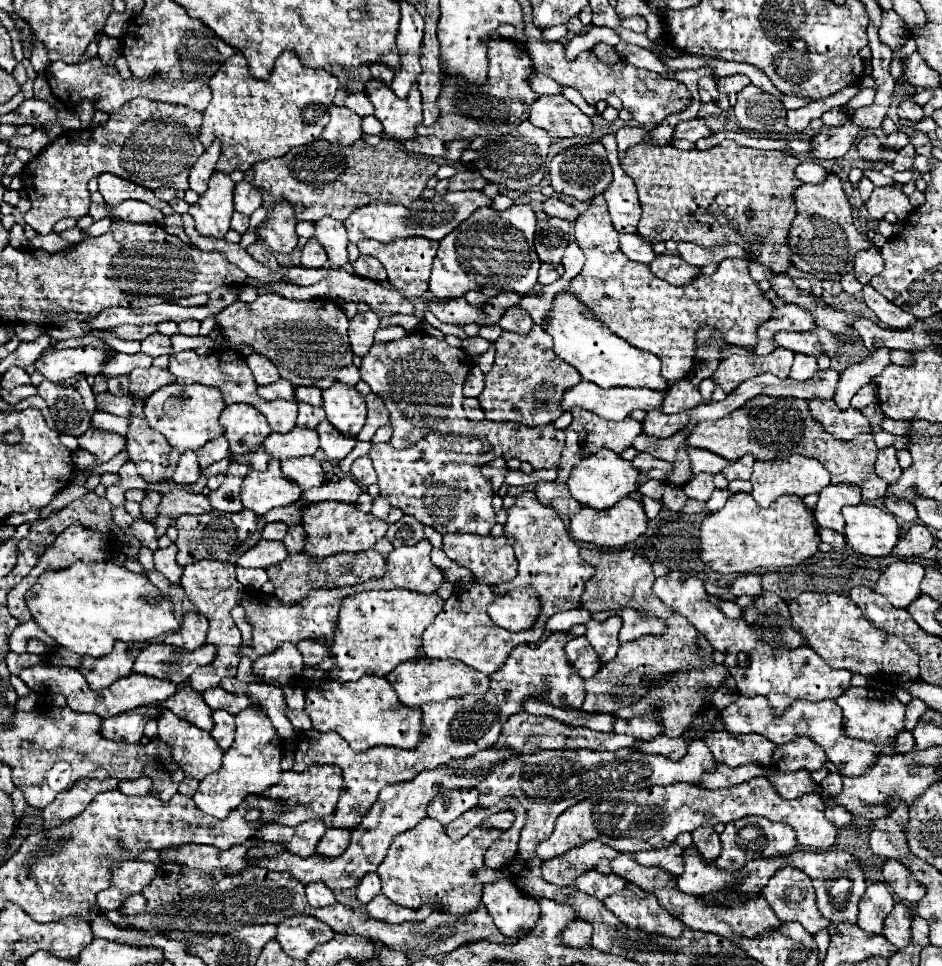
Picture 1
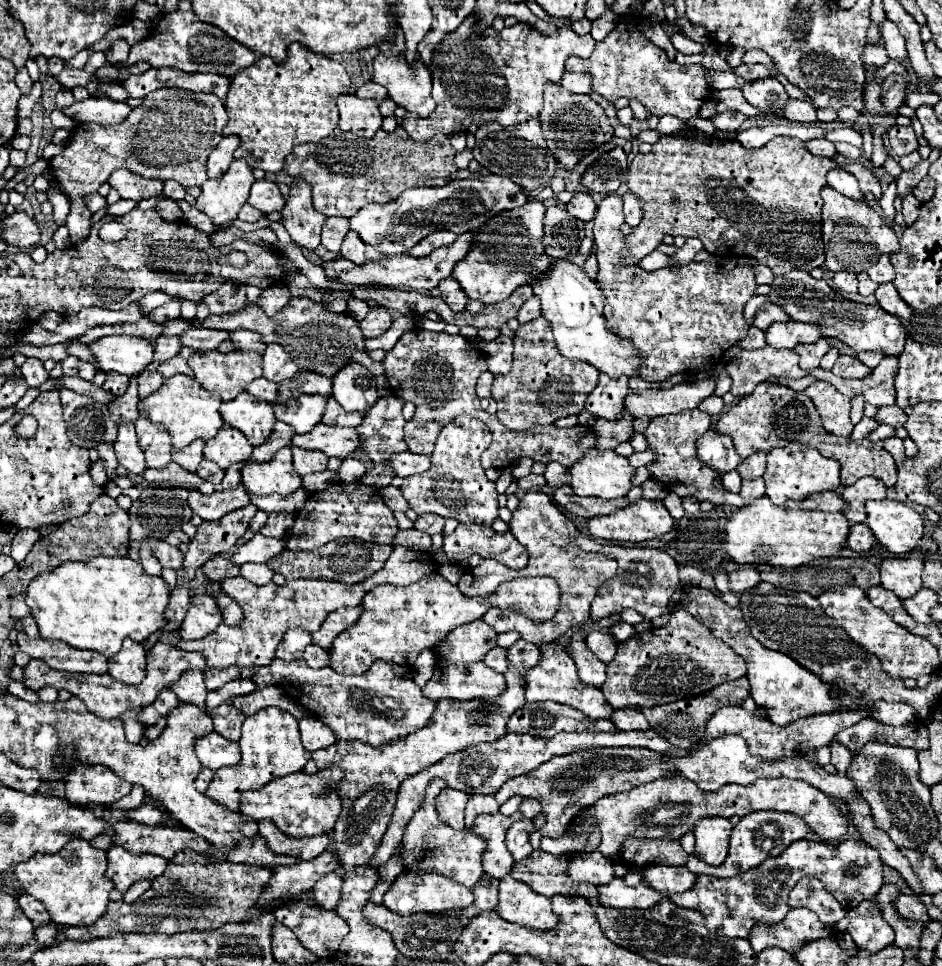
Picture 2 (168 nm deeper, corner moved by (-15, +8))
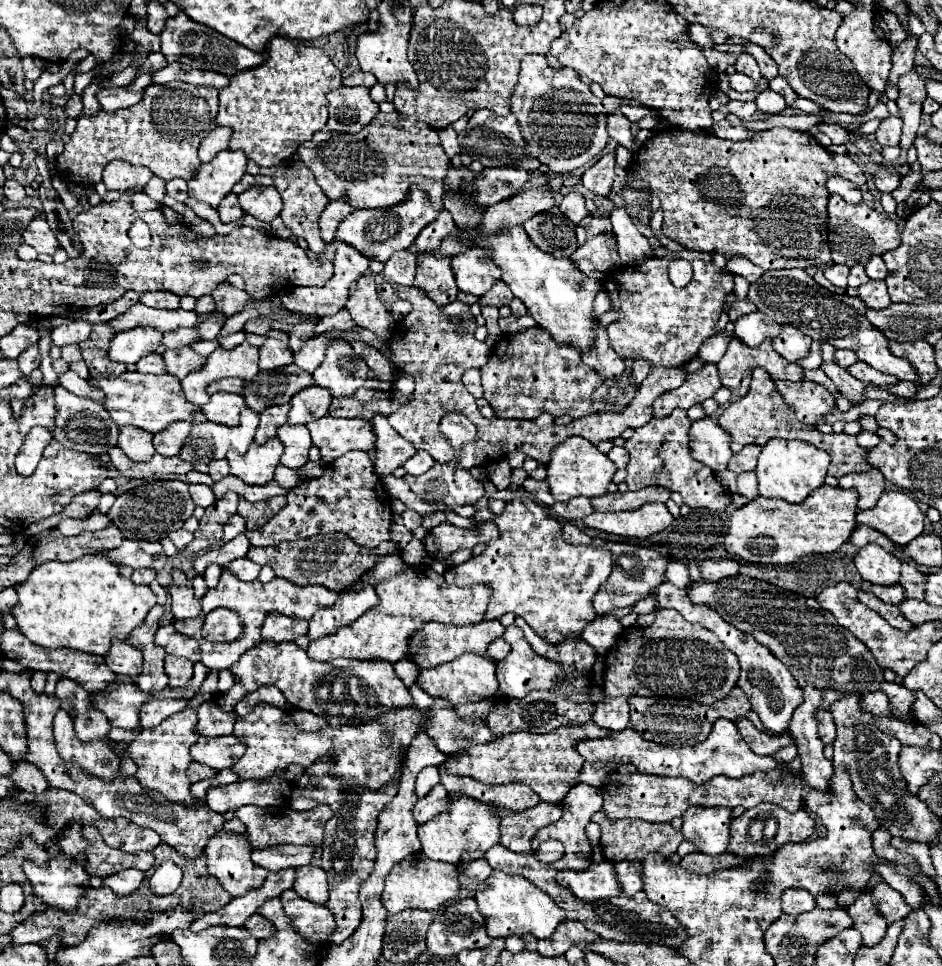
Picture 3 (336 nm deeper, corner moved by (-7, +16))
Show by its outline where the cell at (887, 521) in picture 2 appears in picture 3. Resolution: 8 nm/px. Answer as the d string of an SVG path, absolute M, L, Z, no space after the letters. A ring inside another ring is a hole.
M888 490L880 496L876 508L862 510L856 514L858 524L880 530L894 544L906 546L922 534L924 514L918 504L898 490Z

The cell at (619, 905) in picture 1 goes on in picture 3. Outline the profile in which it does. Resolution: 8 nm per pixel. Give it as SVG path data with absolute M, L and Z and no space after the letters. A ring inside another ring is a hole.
M602 860L600 864L590 864L590 868L584 872L574 870L560 872L556 880L568 886L574 892L574 896L580 896L580 900L586 902L620 896L620 882L616 876L616 868L614 864L608 864L608 860Z

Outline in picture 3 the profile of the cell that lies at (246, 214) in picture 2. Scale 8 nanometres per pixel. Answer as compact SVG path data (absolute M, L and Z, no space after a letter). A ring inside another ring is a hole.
M234 192L228 194L228 196L220 202L220 206L218 206L216 210L218 210L222 222L234 222L234 220L240 220L240 218L244 216L244 210L240 208L238 196L236 196Z

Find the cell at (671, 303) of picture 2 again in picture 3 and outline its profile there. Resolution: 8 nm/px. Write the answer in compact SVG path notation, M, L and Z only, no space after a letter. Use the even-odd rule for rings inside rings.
M684 250L684 260L694 268L688 286L676 288L668 278L670 258L648 258L636 266L616 268L606 274L604 290L610 298L610 312L618 312L618 320L606 326L608 340L622 360L644 358L650 368L678 368L698 356L700 346L718 334L716 322L724 308L726 296L732 294L734 274L716 268L706 252Z

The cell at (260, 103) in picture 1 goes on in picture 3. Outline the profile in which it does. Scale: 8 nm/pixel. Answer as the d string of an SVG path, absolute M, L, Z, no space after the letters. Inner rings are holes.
M276 36L272 38L268 58L264 60L264 64L260 64L260 68L248 68L244 72L238 72L230 78L228 88L220 90L220 112L216 116L216 124L230 126L234 130L230 138L230 150L242 150L246 158L254 160L258 166L276 166L282 160L290 158L296 152L298 144L310 140L314 132L324 130L328 122L328 100L324 94L338 86L342 86L340 70L332 64L324 50L302 46L290 38Z

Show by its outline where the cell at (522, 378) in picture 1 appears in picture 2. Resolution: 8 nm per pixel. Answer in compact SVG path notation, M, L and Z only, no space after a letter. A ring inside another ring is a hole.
M538 316L516 330L512 370L494 378L492 398L498 404L496 416L510 430L528 430L538 424L554 424L558 418L572 414L578 416L584 412L586 398L598 384L598 374L600 372L588 362L564 358L556 350L550 324Z

